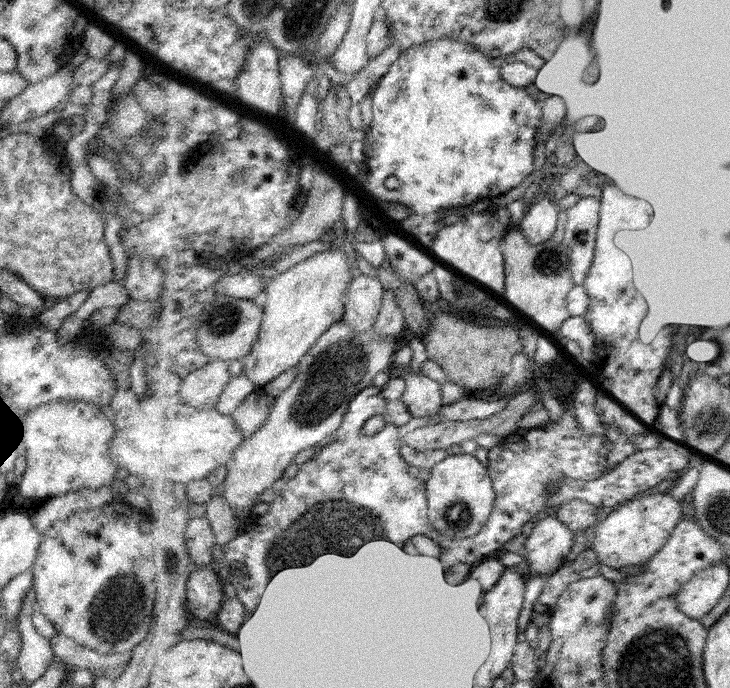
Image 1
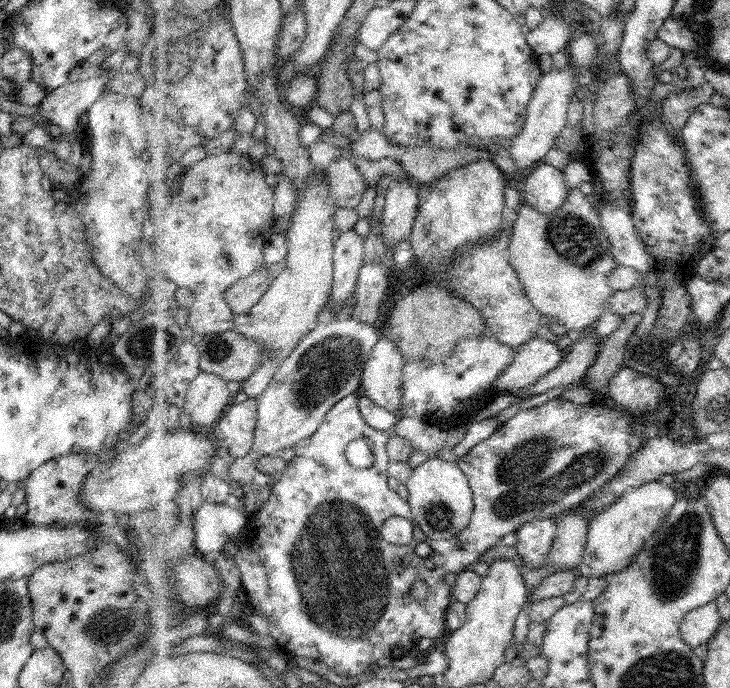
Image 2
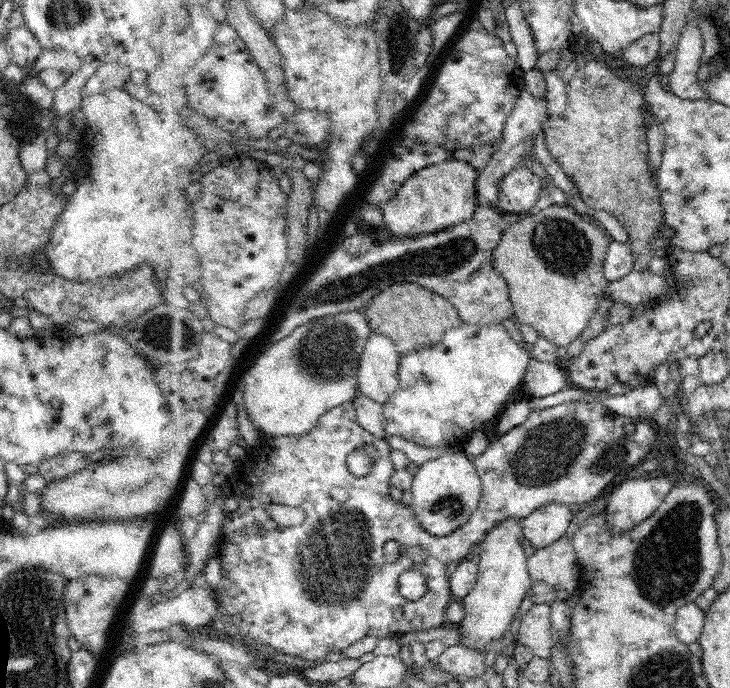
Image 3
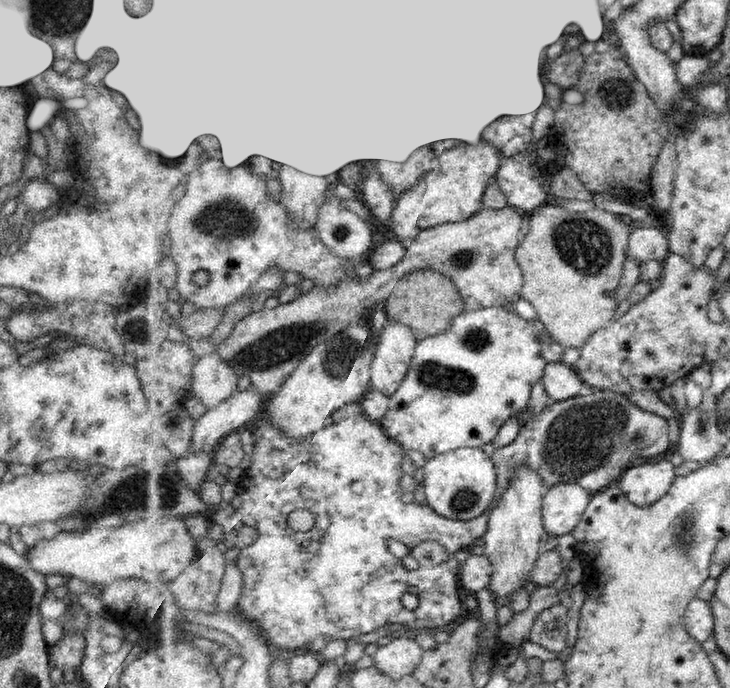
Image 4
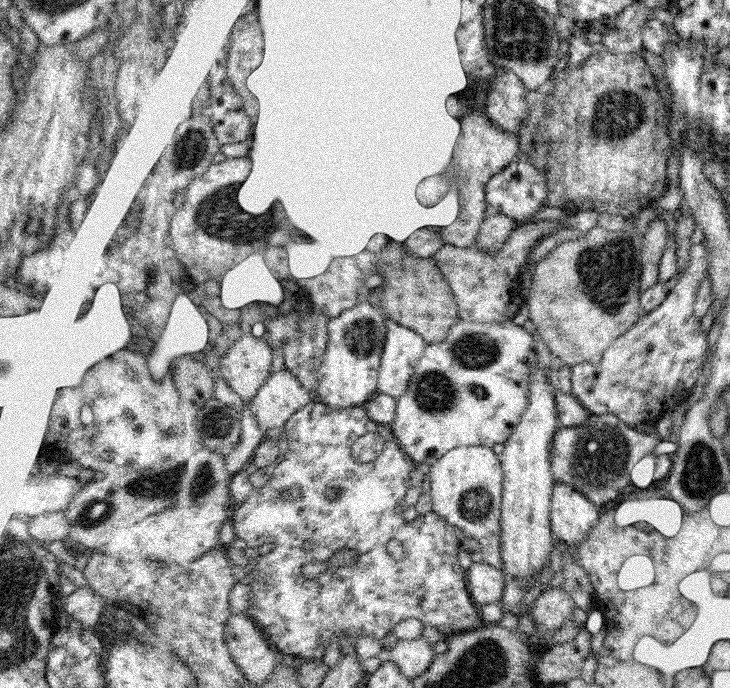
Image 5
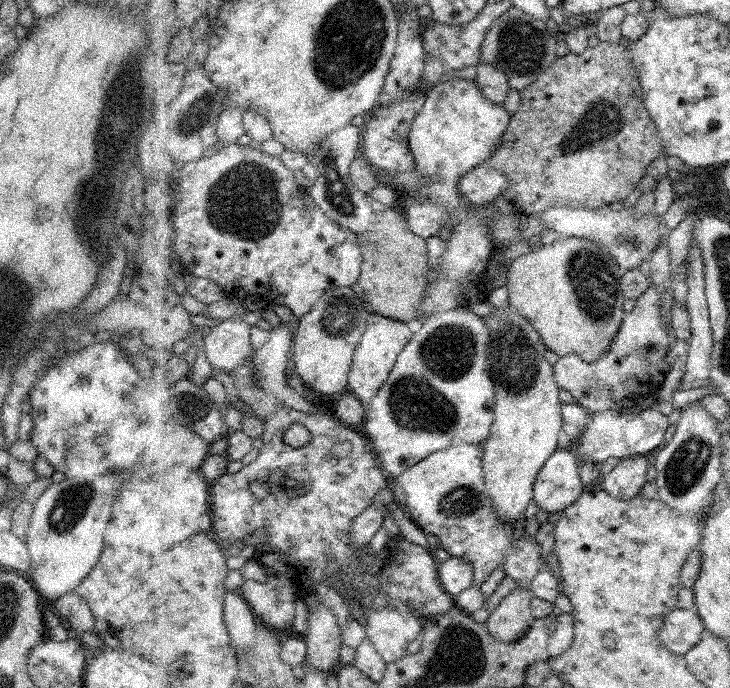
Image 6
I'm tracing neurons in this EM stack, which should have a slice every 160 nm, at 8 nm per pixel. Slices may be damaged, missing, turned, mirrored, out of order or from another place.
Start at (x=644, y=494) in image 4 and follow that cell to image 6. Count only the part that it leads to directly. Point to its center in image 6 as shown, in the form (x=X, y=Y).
(x=625, y=482)

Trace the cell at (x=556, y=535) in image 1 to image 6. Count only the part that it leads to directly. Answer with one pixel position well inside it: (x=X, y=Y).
(x=559, y=487)

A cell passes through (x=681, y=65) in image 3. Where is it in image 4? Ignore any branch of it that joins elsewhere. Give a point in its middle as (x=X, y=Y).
(x=703, y=20)

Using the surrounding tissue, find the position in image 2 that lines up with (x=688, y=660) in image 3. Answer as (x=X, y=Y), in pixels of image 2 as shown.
(x=695, y=664)

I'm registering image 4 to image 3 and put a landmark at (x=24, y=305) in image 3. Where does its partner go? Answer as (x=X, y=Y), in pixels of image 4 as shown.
(x=10, y=311)

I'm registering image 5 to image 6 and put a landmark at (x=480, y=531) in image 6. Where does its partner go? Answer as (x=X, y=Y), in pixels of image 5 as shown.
(x=499, y=532)

